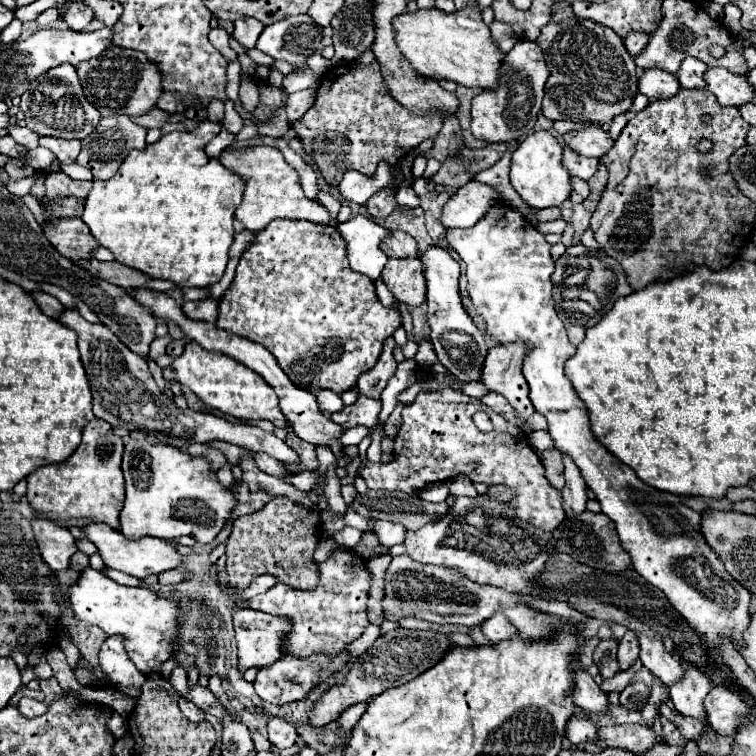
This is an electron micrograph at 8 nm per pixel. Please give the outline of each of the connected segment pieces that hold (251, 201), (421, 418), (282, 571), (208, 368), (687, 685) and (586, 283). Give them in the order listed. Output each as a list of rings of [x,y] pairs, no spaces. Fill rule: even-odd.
[[[264,144],[232,148],[228,152],[222,152],[220,162],[246,180],[244,200],[236,210],[236,220],[246,230],[260,232],[274,218],[294,218],[294,220],[310,220],[316,224],[330,224],[330,212],[318,200],[310,200],[308,196],[304,196],[296,170],[288,166],[278,148]]]
[[[458,390],[420,392],[416,400],[402,410],[402,426],[394,438],[394,460],[390,464],[372,464],[360,470],[372,490],[398,490],[414,494],[430,482],[442,482],[454,476],[468,476],[472,482],[504,484],[514,496],[506,502],[518,514],[518,520],[534,524],[546,532],[554,530],[564,520],[562,492],[544,476],[544,466],[538,454],[526,442],[522,430],[510,424],[502,414],[488,410],[494,430],[484,434],[474,428],[472,414],[482,410],[480,400],[470,400]]]
[[[274,496],[262,510],[236,518],[226,542],[228,596],[240,602],[240,594],[262,574],[270,574],[290,588],[312,588],[318,582],[318,562],[312,554],[318,546],[318,532],[322,532],[320,524],[320,512],[316,508],[304,508],[288,496]]]
[[[188,342],[182,356],[174,358],[174,362],[164,368],[164,380],[176,380],[182,386],[188,386],[204,404],[224,414],[242,420],[270,420],[278,428],[288,428],[290,422],[284,420],[282,410],[278,406],[278,396],[272,388],[258,376],[254,370],[246,368],[244,364],[220,354],[208,352],[196,342]]]
[[[688,666],[686,676],[670,688],[670,698],[674,702],[674,708],[682,716],[690,716],[700,720],[706,726],[706,708],[704,698],[710,692],[712,682],[706,674],[698,672],[698,668]]]
[[[564,254],[556,260],[556,270],[552,274],[552,280],[554,280],[552,298],[556,304],[558,316],[568,324],[566,330],[568,330],[568,338],[572,344],[578,344],[584,338],[584,332],[590,326],[598,324],[608,314],[608,310],[612,308],[612,304],[618,298],[634,292],[632,286],[626,282],[622,266],[606,254],[598,254],[598,258],[596,256],[566,256]],[[560,298],[570,300],[570,302],[560,302]]]

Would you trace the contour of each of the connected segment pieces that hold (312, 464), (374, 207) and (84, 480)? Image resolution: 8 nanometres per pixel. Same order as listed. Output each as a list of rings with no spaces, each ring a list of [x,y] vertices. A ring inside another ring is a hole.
[[[288,428],[286,444],[290,444],[302,458],[300,466],[296,466],[296,468],[294,466],[286,466],[290,472],[302,472],[302,470],[316,470],[316,468],[319,468],[315,446],[299,439],[298,436],[294,436],[294,432],[290,428]]]
[[[384,188],[380,192],[376,192],[368,202],[368,214],[376,216],[376,218],[384,218],[388,216],[394,208],[396,208],[396,200],[394,200],[394,188]]]
[[[90,420],[82,432],[82,442],[76,452],[58,464],[36,468],[28,474],[28,502],[36,512],[46,512],[46,518],[60,526],[78,526],[92,522],[106,522],[118,528],[118,514],[124,504],[124,478],[122,478],[122,438],[112,432],[106,420]]]

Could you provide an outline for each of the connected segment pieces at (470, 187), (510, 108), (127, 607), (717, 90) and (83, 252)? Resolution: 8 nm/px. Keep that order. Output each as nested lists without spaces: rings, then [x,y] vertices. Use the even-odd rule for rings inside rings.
[[[482,182],[464,184],[444,206],[440,222],[446,228],[470,228],[500,200],[500,194]]]
[[[518,40],[510,52],[504,54],[504,62],[498,72],[498,86],[486,88],[472,100],[472,134],[478,140],[486,142],[506,142],[526,138],[538,118],[544,84],[548,80],[548,68],[544,62],[544,54],[534,42]]]
[[[88,566],[82,570],[76,584],[66,588],[66,596],[70,600],[70,608],[74,616],[86,624],[94,624],[106,632],[106,636],[122,634],[126,638],[126,646],[130,646],[130,660],[138,666],[140,672],[160,670],[160,662],[164,662],[172,648],[174,626],[178,618],[178,606],[166,598],[160,598],[154,590],[144,586],[122,586],[108,578],[104,572]]]
[[[708,68],[704,74],[706,90],[718,98],[722,106],[736,106],[752,102],[754,88],[748,84],[746,76],[738,76],[728,72],[726,68]]]
[[[74,216],[70,220],[44,218],[44,234],[62,256],[74,262],[90,260],[92,252],[100,248],[98,240],[90,236],[90,230],[80,216]]]

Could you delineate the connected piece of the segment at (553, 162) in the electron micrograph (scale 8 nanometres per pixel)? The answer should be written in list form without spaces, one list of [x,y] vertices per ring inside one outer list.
[[[546,130],[530,134],[514,150],[510,164],[510,182],[528,206],[552,208],[560,206],[570,196],[570,174],[562,168],[560,160],[562,160],[562,146],[554,138],[554,134]]]

